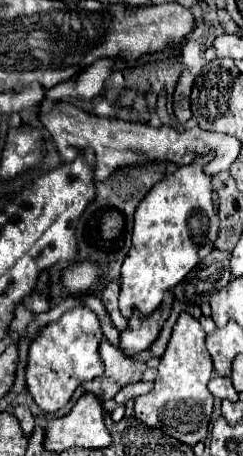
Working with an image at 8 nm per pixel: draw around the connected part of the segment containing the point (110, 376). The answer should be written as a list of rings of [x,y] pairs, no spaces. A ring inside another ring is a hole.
[[[106,339],[100,343],[98,355],[106,367],[104,375],[100,379],[94,381],[86,381],[82,383],[82,387],[90,393],[96,395],[98,401],[108,401],[112,399],[124,385],[128,383],[138,383],[142,379],[144,373],[144,363],[140,363],[138,359],[126,357],[122,355],[122,351],[118,347],[112,347]]]

